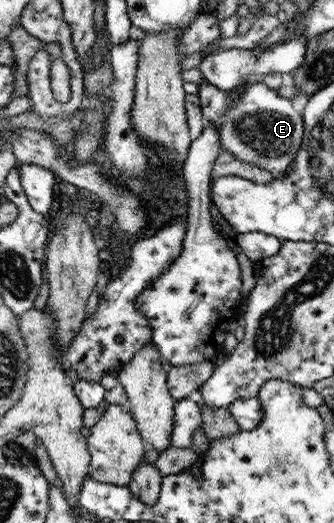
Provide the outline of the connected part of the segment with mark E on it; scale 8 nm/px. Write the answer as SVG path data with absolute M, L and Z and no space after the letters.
M203 79L197 93L206 123L219 128L221 151L229 150L235 158L271 172L283 174L295 160L303 142L303 115L295 111L291 99L280 97L276 91L261 83L249 82L245 92L221 92Z

